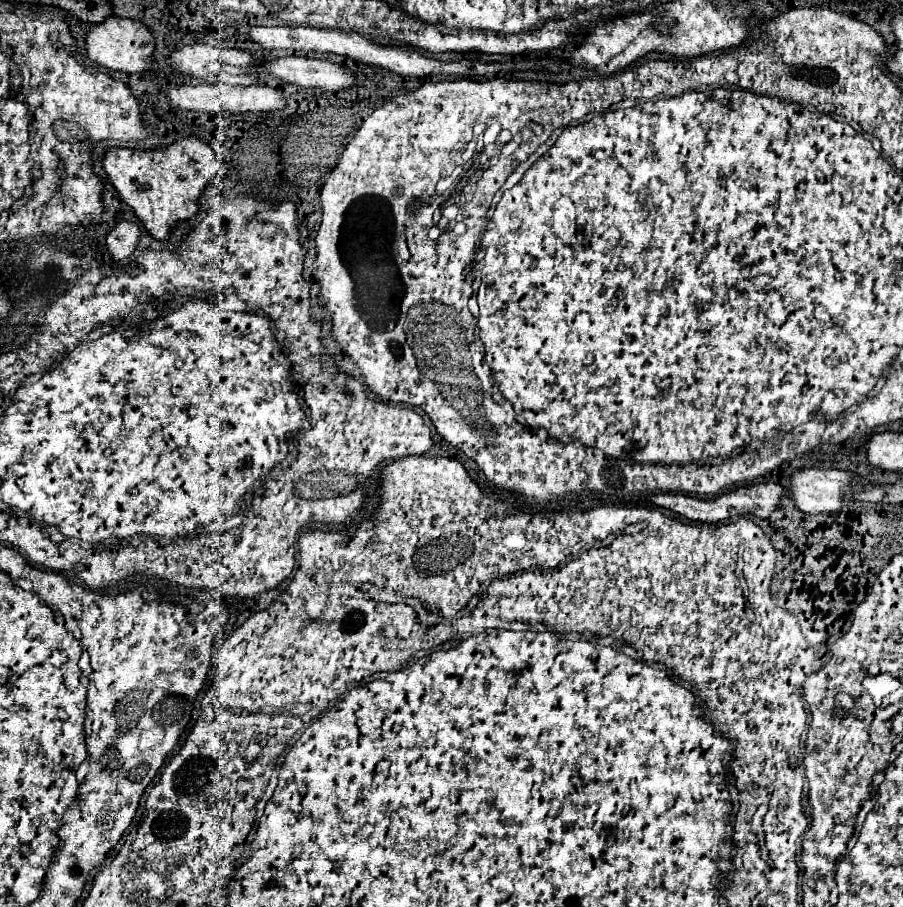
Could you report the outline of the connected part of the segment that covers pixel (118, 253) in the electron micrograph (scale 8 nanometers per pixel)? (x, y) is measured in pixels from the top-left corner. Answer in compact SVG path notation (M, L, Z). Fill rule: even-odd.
M121 221L121 223L107 235L107 241L105 241L111 257L113 257L115 261L125 261L125 259L129 259L129 257L133 255L135 247L137 247L137 243L138 249L144 251L145 249L139 247L139 235L141 235L139 225L129 223L129 221Z

